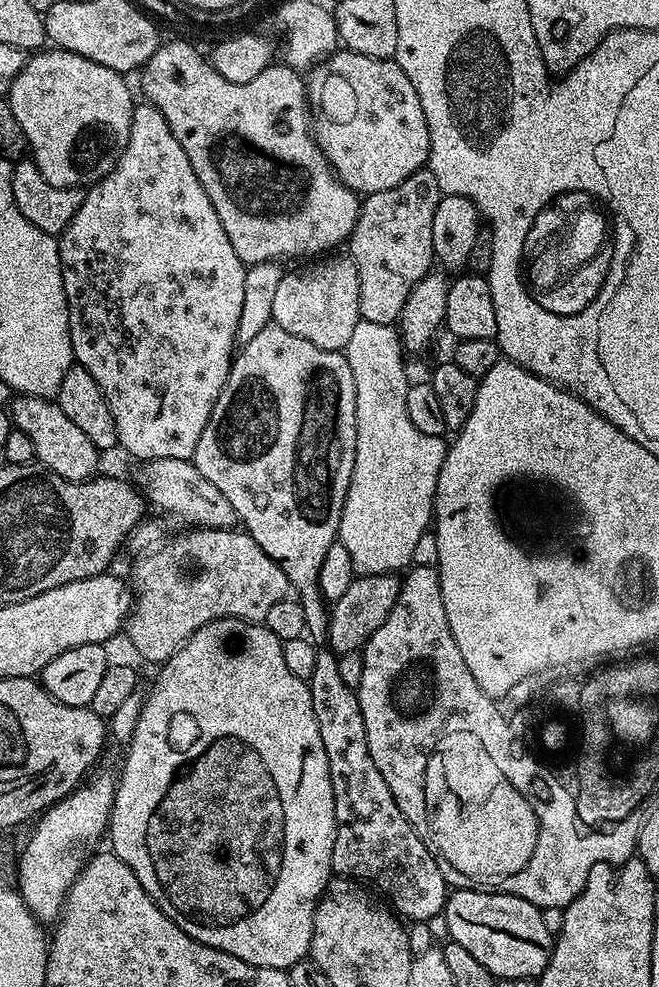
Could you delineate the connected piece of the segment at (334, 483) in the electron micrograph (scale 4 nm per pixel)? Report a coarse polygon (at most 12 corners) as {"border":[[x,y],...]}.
{"border":[[271,323],[194,463],[286,574],[312,644],[356,448],[343,351]]}

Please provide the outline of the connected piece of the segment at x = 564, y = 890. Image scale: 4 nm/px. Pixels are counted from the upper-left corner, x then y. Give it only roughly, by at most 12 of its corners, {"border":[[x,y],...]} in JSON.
{"border":[[641,817],[620,836],[548,820],[506,880],[541,910],[567,908],[595,864],[633,859]]}

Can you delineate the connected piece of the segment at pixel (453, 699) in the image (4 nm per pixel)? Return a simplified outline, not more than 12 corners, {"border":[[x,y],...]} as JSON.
{"border":[[440,573],[403,577],[362,651],[370,758],[427,829],[436,728],[480,696]]}

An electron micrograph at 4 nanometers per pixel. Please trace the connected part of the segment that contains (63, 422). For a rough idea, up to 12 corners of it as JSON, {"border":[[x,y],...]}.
{"border":[[17,395],[15,428],[63,480],[91,480],[101,449],[55,399]]}

